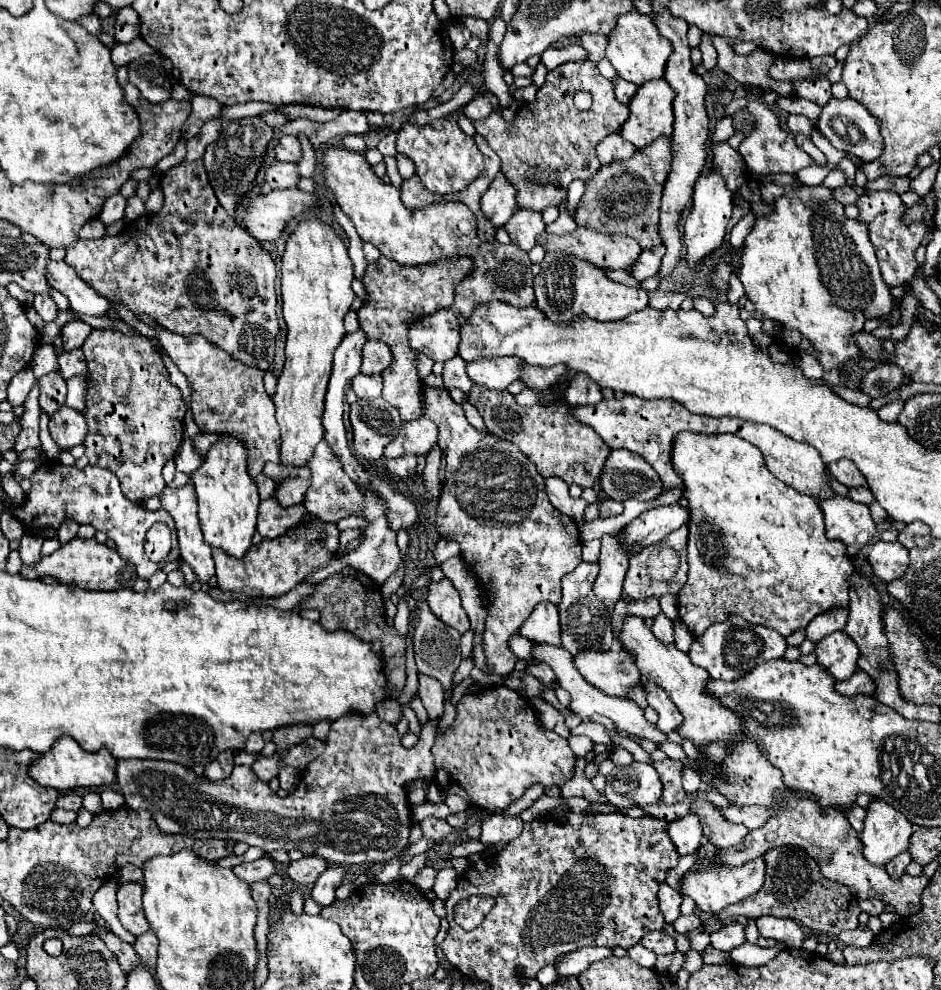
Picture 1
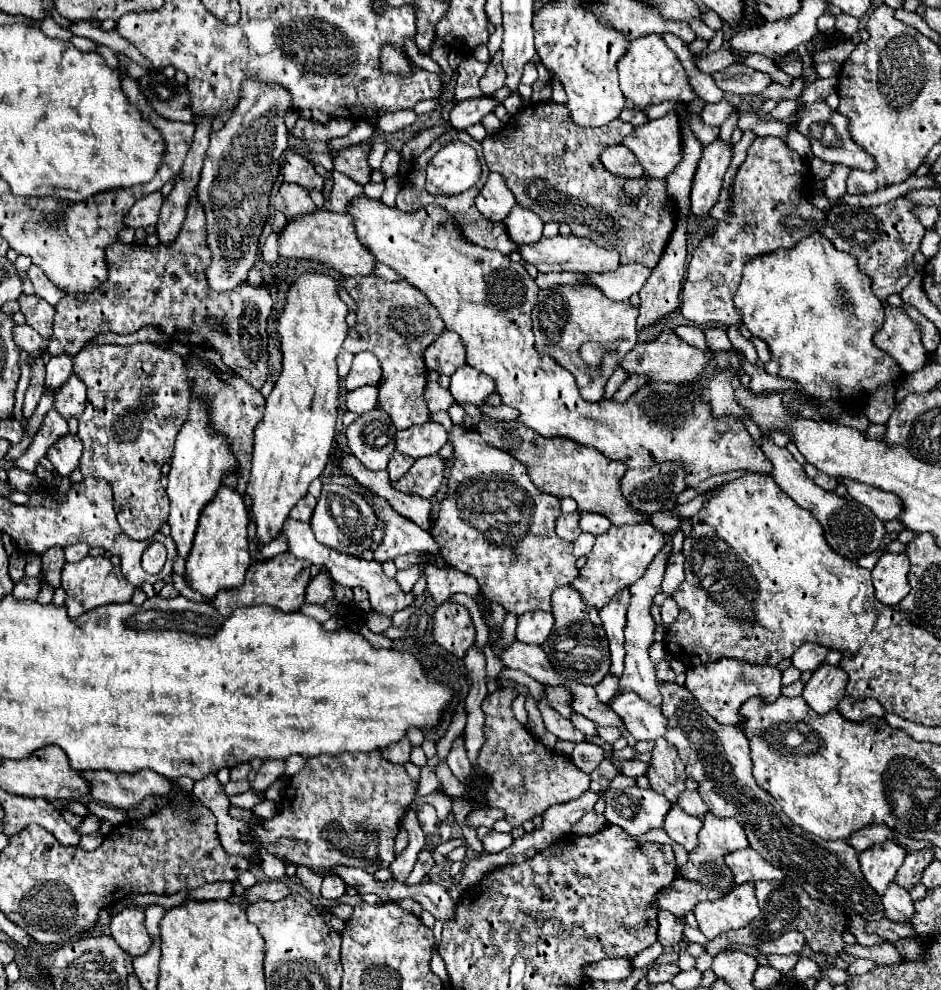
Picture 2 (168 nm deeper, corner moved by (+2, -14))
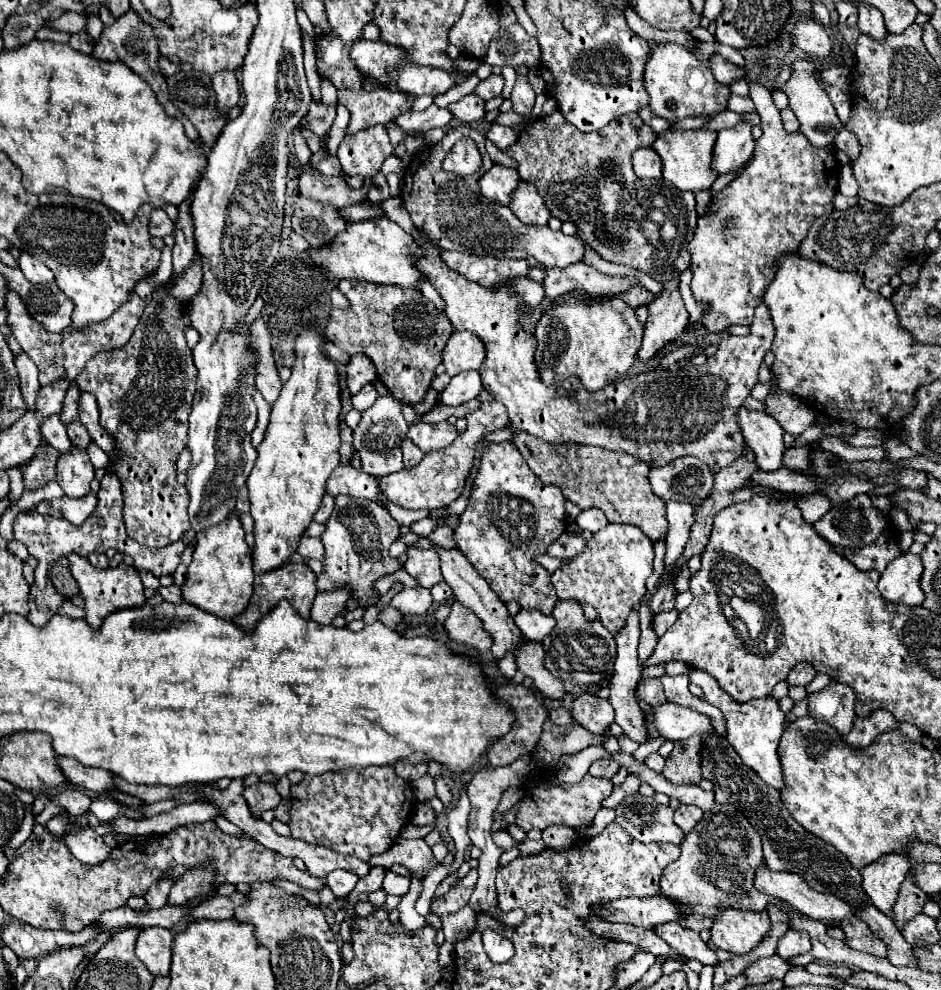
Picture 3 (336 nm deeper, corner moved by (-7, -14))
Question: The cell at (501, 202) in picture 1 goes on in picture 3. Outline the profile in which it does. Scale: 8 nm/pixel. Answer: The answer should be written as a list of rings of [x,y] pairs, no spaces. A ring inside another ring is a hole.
[[[494,164],[480,180],[480,192],[484,196],[488,196],[488,200],[492,202],[500,202],[504,206],[508,206],[510,202],[510,192],[516,188],[520,176],[514,168],[504,168]]]

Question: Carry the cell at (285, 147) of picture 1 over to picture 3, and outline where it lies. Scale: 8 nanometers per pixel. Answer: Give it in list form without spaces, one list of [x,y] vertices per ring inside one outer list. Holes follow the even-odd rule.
[[[308,168],[300,180],[298,180],[298,194],[306,196],[310,200],[342,208],[352,206],[367,198],[368,190],[362,185],[361,188],[353,189],[344,184],[344,180],[336,176],[324,176],[312,168]]]

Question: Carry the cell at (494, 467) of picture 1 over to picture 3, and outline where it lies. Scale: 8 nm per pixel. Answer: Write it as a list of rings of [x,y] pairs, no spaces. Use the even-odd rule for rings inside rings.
[[[492,442],[484,448],[470,504],[460,516],[454,540],[500,600],[516,600],[522,608],[552,614],[558,596],[552,588],[550,572],[538,566],[534,558],[546,554],[546,548],[566,530],[564,502],[560,486],[540,482],[512,442]]]

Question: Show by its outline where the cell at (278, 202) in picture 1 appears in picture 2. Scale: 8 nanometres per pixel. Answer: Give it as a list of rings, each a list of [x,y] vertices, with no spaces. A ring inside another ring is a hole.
[[[317,208],[307,216],[289,218],[279,232],[279,256],[319,260],[329,268],[339,270],[343,276],[369,276],[375,266],[375,256],[359,244],[353,228],[353,218],[325,208]]]

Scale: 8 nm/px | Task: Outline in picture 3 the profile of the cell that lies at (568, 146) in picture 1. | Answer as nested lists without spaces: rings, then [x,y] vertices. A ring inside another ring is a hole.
[[[554,112],[546,118],[532,120],[520,132],[516,144],[512,144],[506,154],[518,162],[518,174],[526,182],[534,182],[544,204],[552,212],[552,216],[564,220],[572,220],[578,228],[578,236],[592,236],[592,248],[614,264],[630,260],[634,248],[644,248],[644,272],[652,276],[656,282],[668,282],[676,274],[684,272],[690,266],[688,242],[694,236],[696,228],[696,200],[692,192],[682,192],[674,184],[664,180],[640,180],[632,170],[632,152],[644,146],[652,146],[656,134],[650,126],[642,122],[638,114],[628,114],[612,120],[612,124],[604,126],[598,132],[584,134],[566,120],[562,122],[562,114]]]

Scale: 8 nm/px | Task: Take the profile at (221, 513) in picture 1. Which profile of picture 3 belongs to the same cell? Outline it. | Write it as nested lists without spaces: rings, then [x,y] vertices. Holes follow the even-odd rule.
[[[230,514],[222,524],[198,532],[194,560],[188,566],[186,582],[182,586],[182,600],[198,606],[218,618],[232,620],[238,616],[252,596],[254,572],[252,572],[252,550],[244,540],[244,530],[236,514]]]

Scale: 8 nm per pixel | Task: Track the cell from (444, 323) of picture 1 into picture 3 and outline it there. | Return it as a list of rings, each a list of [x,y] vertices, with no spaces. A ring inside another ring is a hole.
[[[454,330],[448,346],[444,348],[444,366],[450,376],[460,374],[462,370],[478,370],[486,360],[484,342],[474,332]]]

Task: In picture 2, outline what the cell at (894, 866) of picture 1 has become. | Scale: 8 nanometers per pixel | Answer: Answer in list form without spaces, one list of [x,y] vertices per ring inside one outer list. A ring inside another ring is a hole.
[[[891,882],[887,892],[883,894],[883,906],[885,916],[893,922],[907,922],[913,914],[913,900],[905,888],[899,888],[899,884]]]

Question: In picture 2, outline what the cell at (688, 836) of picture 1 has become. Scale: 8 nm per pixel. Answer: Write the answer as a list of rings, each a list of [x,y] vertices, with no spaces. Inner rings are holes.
[[[677,804],[667,812],[663,830],[669,834],[671,840],[675,840],[679,846],[683,846],[687,852],[695,850],[697,846],[697,834],[703,828],[703,820],[697,816],[685,814]]]

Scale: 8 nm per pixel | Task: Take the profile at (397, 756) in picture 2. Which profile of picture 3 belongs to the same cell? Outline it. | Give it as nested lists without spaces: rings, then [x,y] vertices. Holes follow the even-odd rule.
[[[396,762],[396,764],[394,764],[394,770],[396,770],[396,774],[398,774],[402,780],[414,782],[414,780],[418,780],[420,776],[424,776],[424,774],[426,774],[428,766],[426,766],[426,764],[410,766],[410,764],[406,764],[406,762]]]

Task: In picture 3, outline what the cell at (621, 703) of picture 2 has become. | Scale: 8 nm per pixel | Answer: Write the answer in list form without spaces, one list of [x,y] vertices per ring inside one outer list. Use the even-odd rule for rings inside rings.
[[[672,702],[654,708],[654,724],[658,732],[668,740],[684,740],[694,734],[704,734],[712,730],[710,716]]]

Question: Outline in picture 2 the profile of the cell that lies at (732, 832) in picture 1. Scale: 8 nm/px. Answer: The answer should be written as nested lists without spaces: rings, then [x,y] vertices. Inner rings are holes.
[[[751,848],[735,850],[731,854],[725,854],[725,864],[733,872],[735,884],[743,882],[757,882],[757,880],[773,880],[783,878],[783,872],[763,860],[759,854],[755,854]]]

